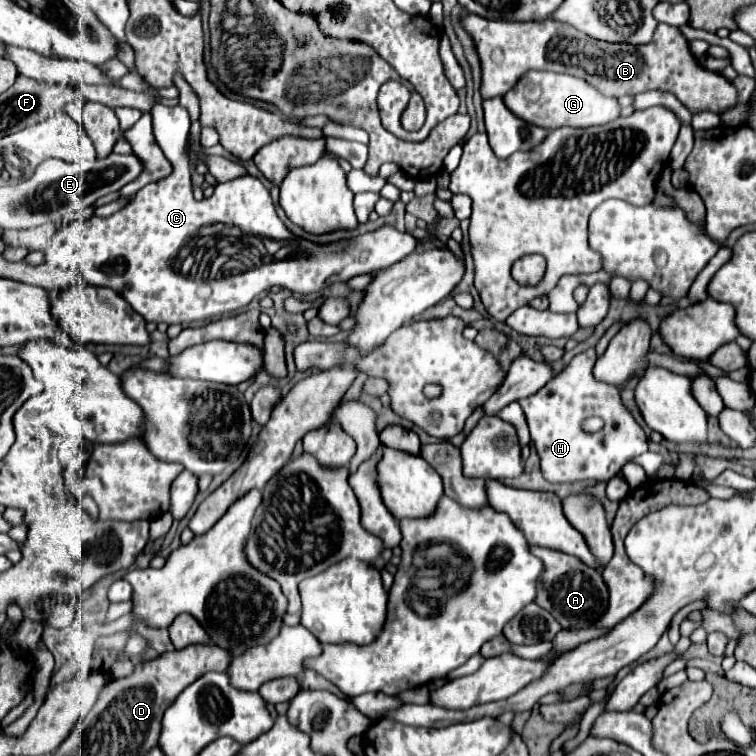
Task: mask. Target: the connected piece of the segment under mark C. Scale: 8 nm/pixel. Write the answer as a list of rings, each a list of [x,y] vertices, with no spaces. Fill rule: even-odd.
[[[154,105],[152,127],[154,127],[154,137],[160,143],[160,149],[174,167],[172,175],[140,189],[122,211],[114,213],[108,219],[92,217],[88,221],[72,221],[70,225],[62,227],[46,247],[46,263],[54,263],[56,267],[82,273],[82,277],[90,285],[110,287],[118,291],[132,305],[132,309],[138,311],[146,321],[168,323],[168,325],[202,321],[212,315],[222,315],[240,309],[248,305],[256,295],[268,291],[274,285],[302,295],[316,293],[334,281],[348,281],[362,273],[386,269],[416,249],[416,239],[410,233],[400,233],[388,225],[380,227],[378,231],[358,235],[350,241],[338,241],[330,245],[316,245],[306,239],[298,239],[278,219],[268,189],[252,175],[228,183],[218,183],[210,199],[196,201],[192,197],[188,155],[184,153],[184,145],[190,131],[188,111],[182,109],[180,105],[176,107]],[[266,239],[278,241],[280,247],[284,249],[284,251],[280,249],[282,255],[272,257],[270,261],[248,269],[248,259],[250,259],[248,247],[264,247],[268,245]],[[120,259],[126,263],[126,271],[116,275],[112,269],[114,263],[118,263]]]

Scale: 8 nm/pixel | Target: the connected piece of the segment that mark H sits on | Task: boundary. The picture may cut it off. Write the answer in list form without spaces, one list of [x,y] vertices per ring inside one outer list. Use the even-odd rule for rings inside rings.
[[[588,349],[580,355],[576,355],[548,385],[544,385],[538,393],[520,399],[520,407],[524,411],[528,429],[530,429],[530,437],[532,443],[538,451],[540,457],[540,465],[542,465],[542,473],[550,483],[574,483],[574,481],[582,481],[582,479],[598,479],[598,481],[608,481],[612,479],[622,465],[625,465],[642,455],[644,451],[648,451],[648,439],[646,433],[642,431],[642,427],[634,421],[634,417],[630,415],[630,411],[622,405],[620,399],[620,391],[616,387],[608,387],[606,383],[596,383],[594,375],[592,375],[592,367],[596,363],[596,353],[594,349]],[[588,417],[600,417],[604,421],[604,429],[598,433],[584,433],[580,429],[582,421]]]

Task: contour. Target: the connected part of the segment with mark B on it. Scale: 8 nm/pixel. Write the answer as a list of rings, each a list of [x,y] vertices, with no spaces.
[[[464,13],[460,15],[460,25],[472,37],[480,59],[482,99],[506,95],[506,91],[510,91],[528,69],[548,69],[580,77],[606,97],[636,95],[652,89],[670,91],[688,107],[692,115],[700,111],[724,113],[738,103],[736,87],[724,75],[702,67],[692,55],[688,41],[678,27],[666,23],[658,25],[658,37],[654,37],[650,43],[626,43],[626,51],[622,51],[622,47],[618,49],[618,45],[606,45],[590,39],[584,33],[578,33],[574,27],[554,19],[540,23],[504,23]]]

